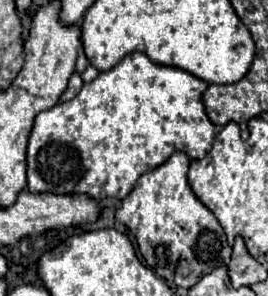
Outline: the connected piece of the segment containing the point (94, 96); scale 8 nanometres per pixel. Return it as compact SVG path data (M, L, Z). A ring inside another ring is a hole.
M131 52L127 54L119 64L115 64L111 70L101 72L93 82L83 84L81 92L69 100L69 102L59 102L57 106L53 106L51 110L43 110L37 114L31 136L29 136L29 146L27 146L27 188L29 192L55 192L55 194L87 194L93 200L103 200L103 198L117 198L123 200L135 186L137 178L149 170L155 170L157 166L161 166L173 152L185 152L189 154L191 160L203 158L209 150L211 144L215 140L215 126L211 124L211 120L207 118L207 112L203 108L203 92L207 90L207 82L181 70L181 68L173 68L173 66L161 66L149 60L147 54L143 52Z

